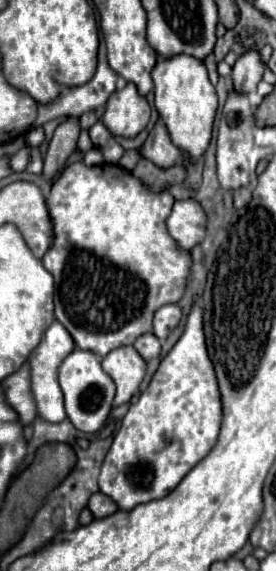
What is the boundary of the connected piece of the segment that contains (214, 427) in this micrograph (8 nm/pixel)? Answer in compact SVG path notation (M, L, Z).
M195 295L193 309L187 317L185 331L167 357L161 361L159 369L155 371L153 379L149 381L147 389L141 393L139 401L129 407L119 433L113 439L113 445L105 457L99 475L99 491L111 497L121 511L131 511L141 503L149 503L155 499L167 497L179 481L211 451L217 441L219 427L221 427L221 391L217 389L217 377L213 373L213 363L209 361L207 345L205 345L205 331L203 331L203 309L199 305L201 297Z

